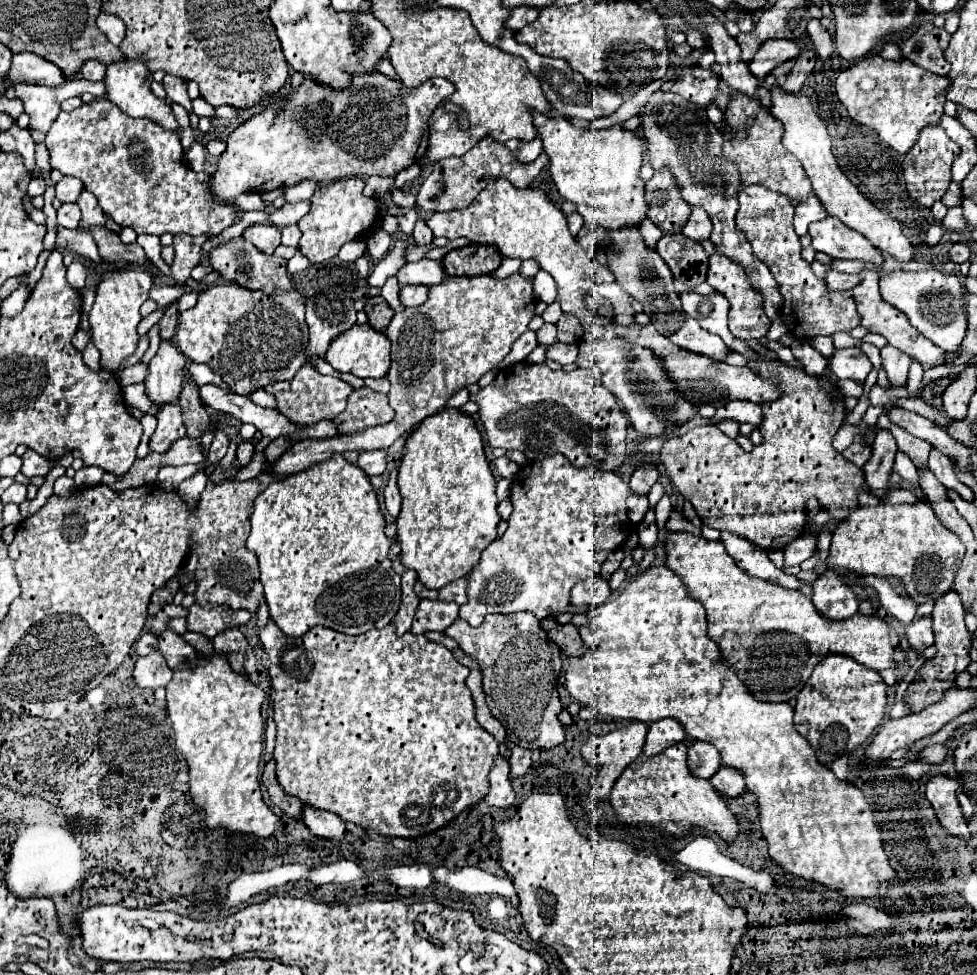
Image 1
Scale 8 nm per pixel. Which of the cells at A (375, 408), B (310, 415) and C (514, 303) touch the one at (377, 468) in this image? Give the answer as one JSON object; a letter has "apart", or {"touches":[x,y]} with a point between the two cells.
{"A":"apart","B":"apart","C":{"touches":[373,449]}}

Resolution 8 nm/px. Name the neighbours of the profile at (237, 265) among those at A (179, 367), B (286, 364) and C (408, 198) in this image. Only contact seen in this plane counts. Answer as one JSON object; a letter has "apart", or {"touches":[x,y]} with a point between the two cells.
{"A":"apart","B":{"touches":[256,290]},"C":"apart"}

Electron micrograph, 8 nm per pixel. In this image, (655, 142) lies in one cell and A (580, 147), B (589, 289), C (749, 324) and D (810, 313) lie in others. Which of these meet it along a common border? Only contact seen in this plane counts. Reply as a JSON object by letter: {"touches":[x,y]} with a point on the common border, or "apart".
{"A":{"touches":[644,142]},"B":"apart","C":{"touches":[747,281]},"D":{"touches":[755,256]}}

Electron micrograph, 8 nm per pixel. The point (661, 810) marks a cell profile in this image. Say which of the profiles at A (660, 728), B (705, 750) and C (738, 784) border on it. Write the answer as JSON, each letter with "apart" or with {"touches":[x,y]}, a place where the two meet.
{"A":{"touches":[663,750]},"B":{"touches":[689,768]},"C":{"touches":[714,788]}}

